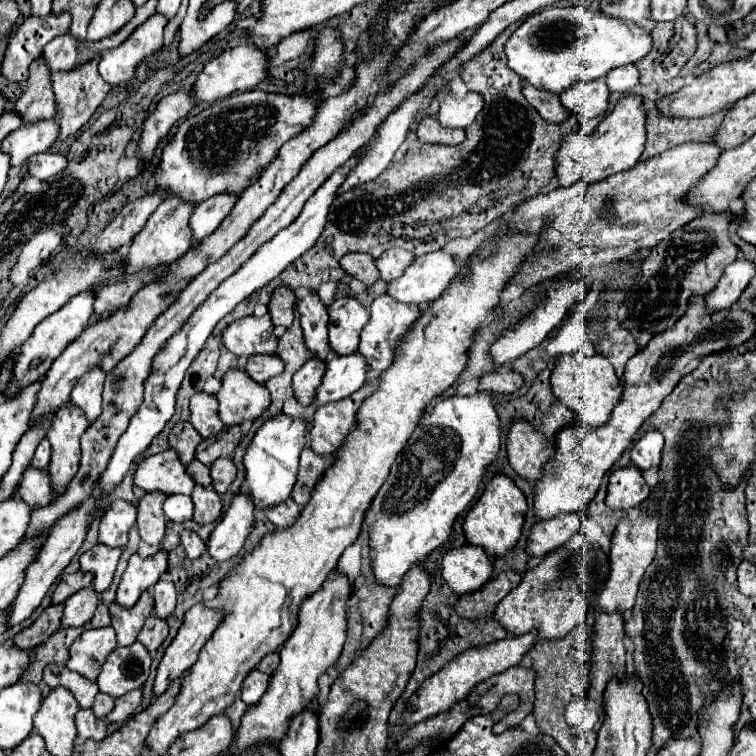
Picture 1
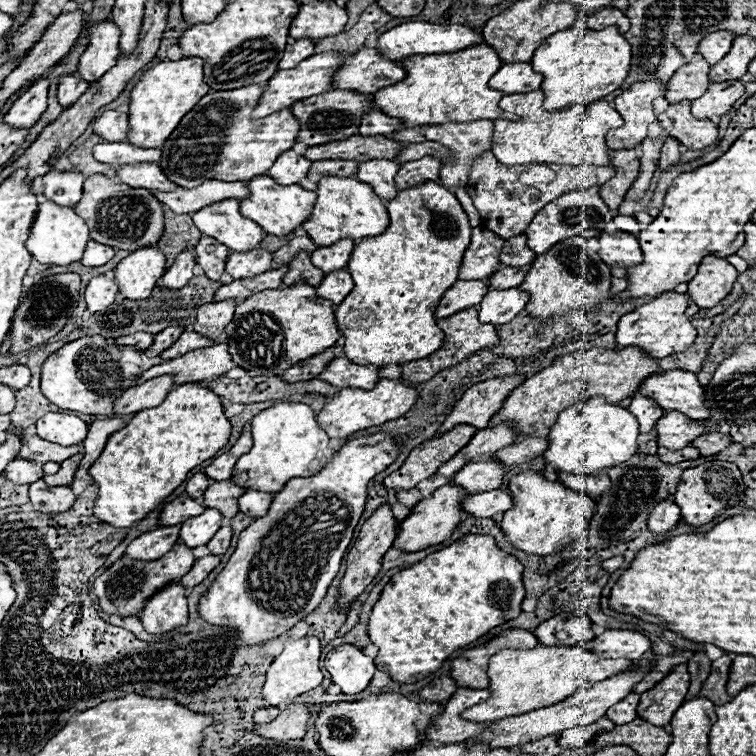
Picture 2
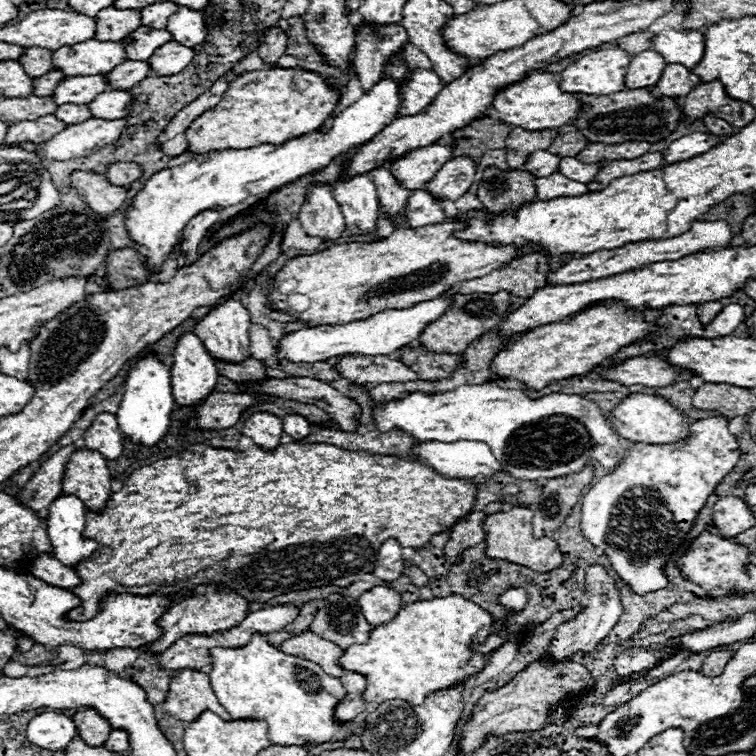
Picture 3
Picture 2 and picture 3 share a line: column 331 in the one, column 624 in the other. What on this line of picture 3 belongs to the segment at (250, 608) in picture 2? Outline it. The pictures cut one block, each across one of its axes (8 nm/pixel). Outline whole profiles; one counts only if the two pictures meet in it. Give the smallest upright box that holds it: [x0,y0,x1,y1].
[580,418,740,596]

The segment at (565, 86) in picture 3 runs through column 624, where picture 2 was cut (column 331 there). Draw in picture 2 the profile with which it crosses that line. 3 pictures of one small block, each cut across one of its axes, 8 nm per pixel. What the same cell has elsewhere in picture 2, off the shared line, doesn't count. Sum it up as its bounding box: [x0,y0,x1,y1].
[252,52,350,118]

